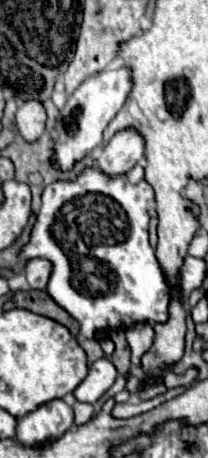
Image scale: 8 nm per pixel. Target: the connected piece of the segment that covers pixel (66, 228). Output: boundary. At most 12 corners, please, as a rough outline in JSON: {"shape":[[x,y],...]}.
{"shape":[[147,181],[45,187],[23,261],[81,335],[167,321]]}

